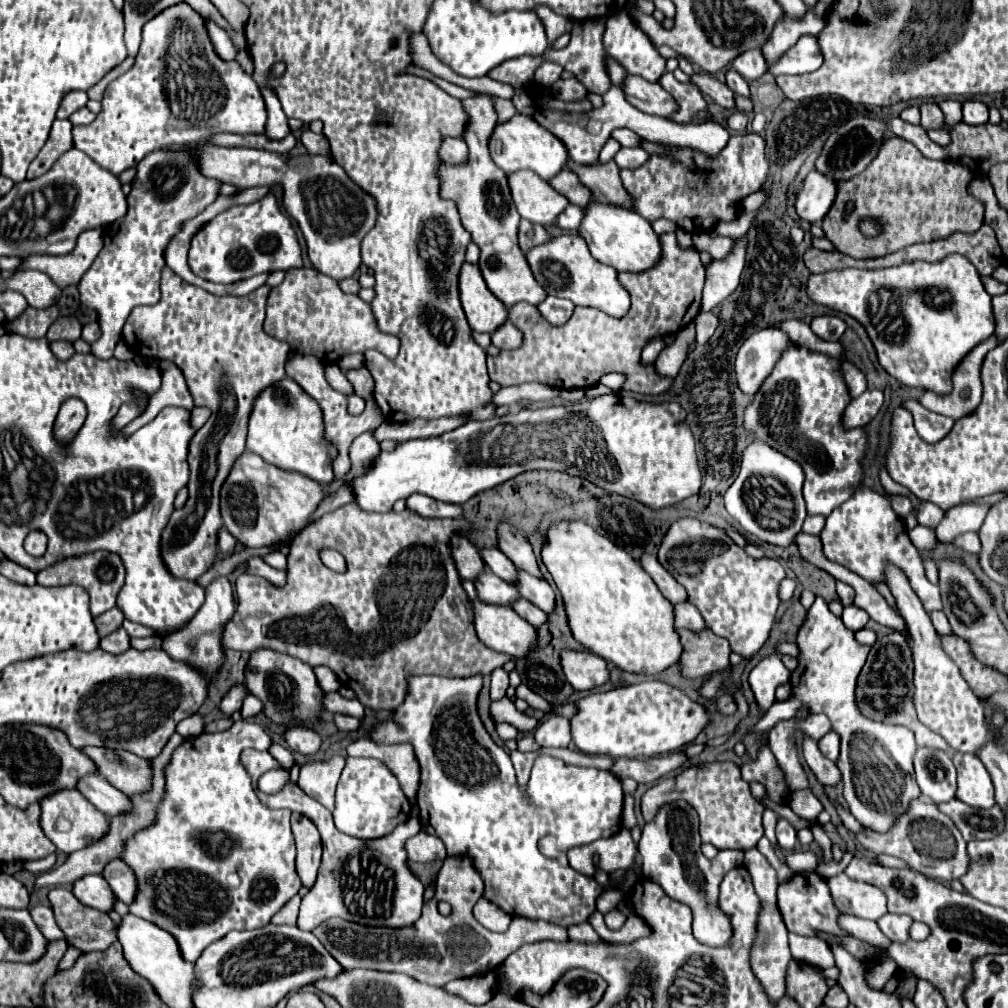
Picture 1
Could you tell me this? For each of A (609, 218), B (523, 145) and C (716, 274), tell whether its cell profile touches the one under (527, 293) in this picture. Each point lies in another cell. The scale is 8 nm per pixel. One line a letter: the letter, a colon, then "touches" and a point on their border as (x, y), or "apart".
A: apart
B: touches (491, 156)
C: apart

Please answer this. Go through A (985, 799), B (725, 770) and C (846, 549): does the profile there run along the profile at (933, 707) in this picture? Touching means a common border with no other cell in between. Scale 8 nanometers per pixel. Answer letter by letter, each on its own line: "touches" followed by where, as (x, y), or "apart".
A: touches (966, 752)
B: apart
C: touches (907, 579)

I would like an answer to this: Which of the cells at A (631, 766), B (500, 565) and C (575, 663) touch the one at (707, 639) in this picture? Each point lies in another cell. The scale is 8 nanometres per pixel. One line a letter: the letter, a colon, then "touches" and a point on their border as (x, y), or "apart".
A: apart
B: apart
C: apart

